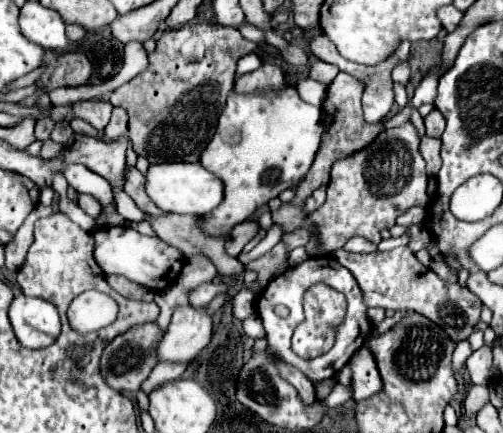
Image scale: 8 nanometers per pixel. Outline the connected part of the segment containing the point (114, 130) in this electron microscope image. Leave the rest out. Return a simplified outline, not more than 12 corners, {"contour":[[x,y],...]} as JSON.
{"contour":[[115,107],[104,130],[112,141],[125,136],[129,117],[125,109]]}

